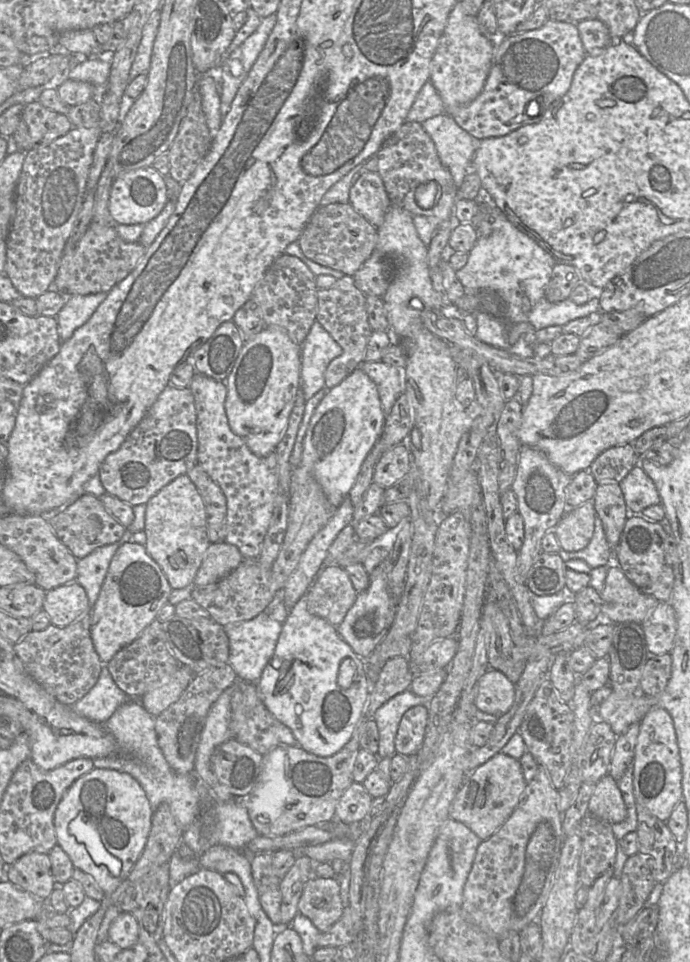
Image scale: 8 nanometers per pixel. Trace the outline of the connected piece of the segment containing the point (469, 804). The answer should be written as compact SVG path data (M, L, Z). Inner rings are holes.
M498 753L466 776L450 808L450 818L465 824L482 841L510 817L527 786L519 760Z

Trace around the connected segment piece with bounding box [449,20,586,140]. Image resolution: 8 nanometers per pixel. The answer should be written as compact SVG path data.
M547 20L536 30L499 37L489 75L481 93L470 103L451 110L449 115L473 137L483 140L505 136L522 126L541 120L547 109L569 90L573 76L586 56L577 23Z

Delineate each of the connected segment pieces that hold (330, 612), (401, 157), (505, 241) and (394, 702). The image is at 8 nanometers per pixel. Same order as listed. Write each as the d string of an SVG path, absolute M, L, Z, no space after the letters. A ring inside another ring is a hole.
M337 563L324 565L306 593L308 610L337 627L353 606L357 594L343 567Z
M404 122L381 146L375 155L378 174L382 178L385 190L396 206L411 215L424 215L436 218L439 222L453 219L455 204L458 199L450 171L441 163L434 142L418 122ZM429 181L435 181L441 188L441 198L429 209L423 209L415 201L416 188Z
M502 212L493 223L492 232L488 236L477 238L468 253L466 265L456 271L465 293L491 290L506 304L506 321L484 312L475 314L477 321L475 337L489 346L511 350L508 341L508 323L527 322L535 330L540 330L549 326L562 327L575 319L597 315L600 312L597 294L583 305L577 305L569 298L557 303L551 303L546 299L545 289L555 264L556 260L535 239L514 225Z
M406 690L383 704L374 714L379 731L379 748L377 757L379 759L392 757L396 753L395 738L403 714L415 706L427 706L429 697L415 695Z

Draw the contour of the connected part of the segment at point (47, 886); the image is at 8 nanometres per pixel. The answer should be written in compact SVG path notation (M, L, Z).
M39 851L29 852L7 866L5 879L44 901L56 887L49 853Z

